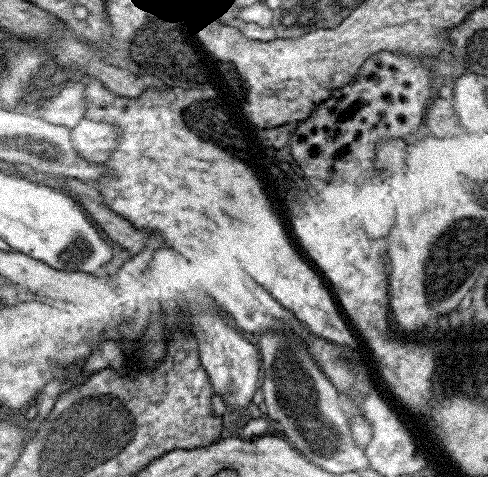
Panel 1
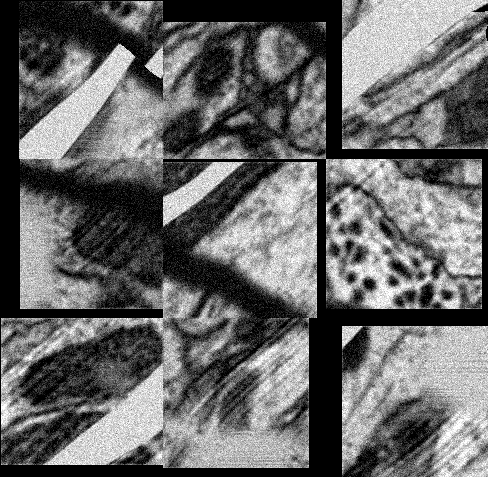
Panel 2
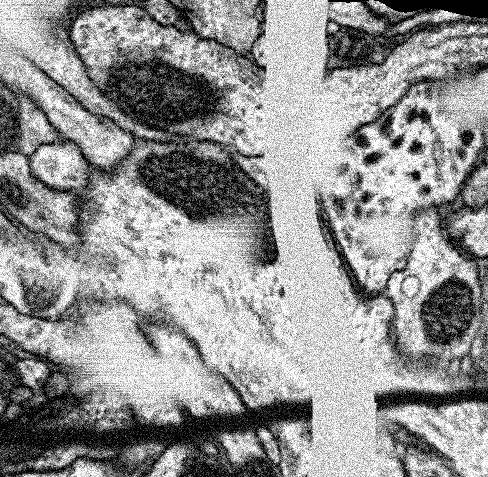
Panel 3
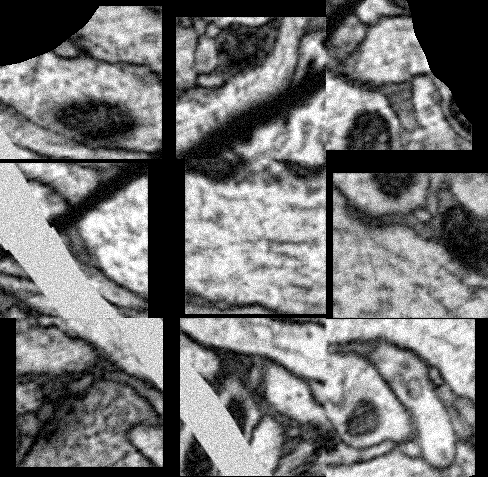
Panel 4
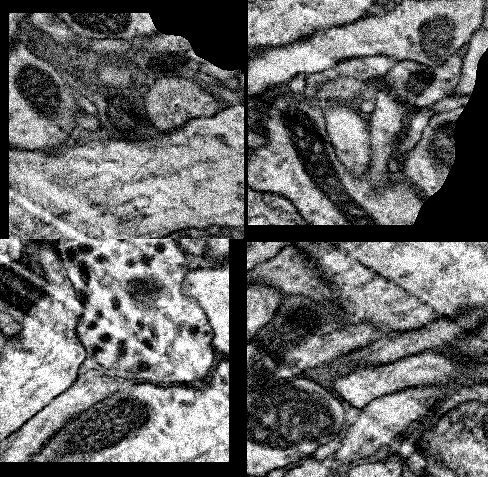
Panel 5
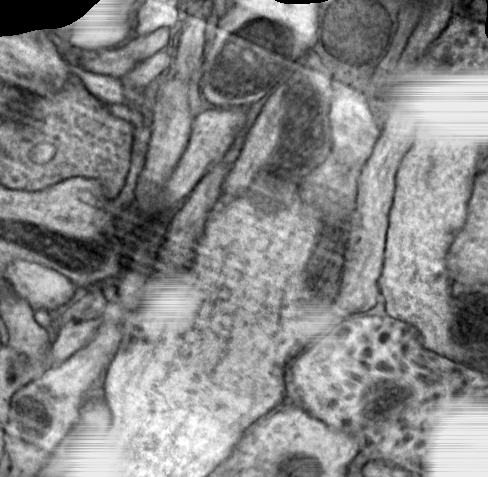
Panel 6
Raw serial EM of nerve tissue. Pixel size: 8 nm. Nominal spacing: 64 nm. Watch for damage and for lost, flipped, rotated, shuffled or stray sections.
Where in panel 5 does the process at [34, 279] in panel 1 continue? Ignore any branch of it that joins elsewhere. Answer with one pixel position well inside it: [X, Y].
[379, 423]

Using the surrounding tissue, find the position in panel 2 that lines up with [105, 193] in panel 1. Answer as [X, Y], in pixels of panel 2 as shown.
[204, 369]

